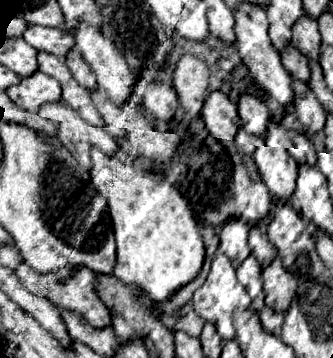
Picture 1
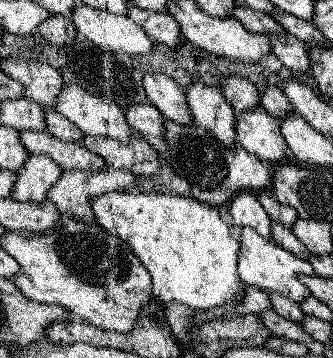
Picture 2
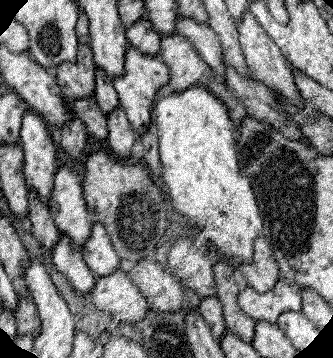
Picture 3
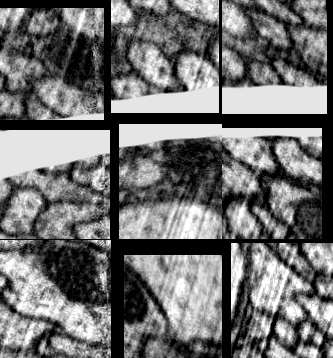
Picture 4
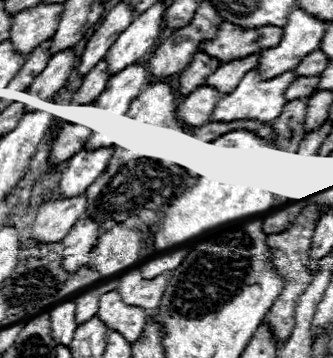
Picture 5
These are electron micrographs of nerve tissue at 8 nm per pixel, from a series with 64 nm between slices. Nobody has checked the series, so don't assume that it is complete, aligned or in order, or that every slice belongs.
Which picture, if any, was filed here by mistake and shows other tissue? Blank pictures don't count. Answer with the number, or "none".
none

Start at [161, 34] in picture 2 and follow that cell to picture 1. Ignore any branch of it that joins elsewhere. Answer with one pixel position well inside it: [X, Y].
[221, 23]

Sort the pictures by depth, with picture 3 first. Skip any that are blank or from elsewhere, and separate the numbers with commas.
3, 5, 1, 4, 2

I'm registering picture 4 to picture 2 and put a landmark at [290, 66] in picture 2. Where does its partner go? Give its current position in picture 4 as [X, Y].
[281, 50]

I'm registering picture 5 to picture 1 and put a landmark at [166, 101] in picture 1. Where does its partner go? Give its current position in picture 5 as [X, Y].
[86, 226]

